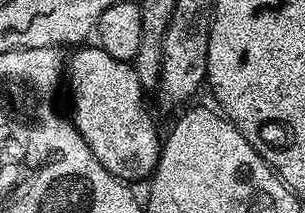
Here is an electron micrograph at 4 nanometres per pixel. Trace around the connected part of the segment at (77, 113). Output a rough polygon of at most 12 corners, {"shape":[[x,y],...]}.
{"shape":[[99,47],[66,69],[71,122],[125,183],[151,178],[162,137],[135,64]]}

